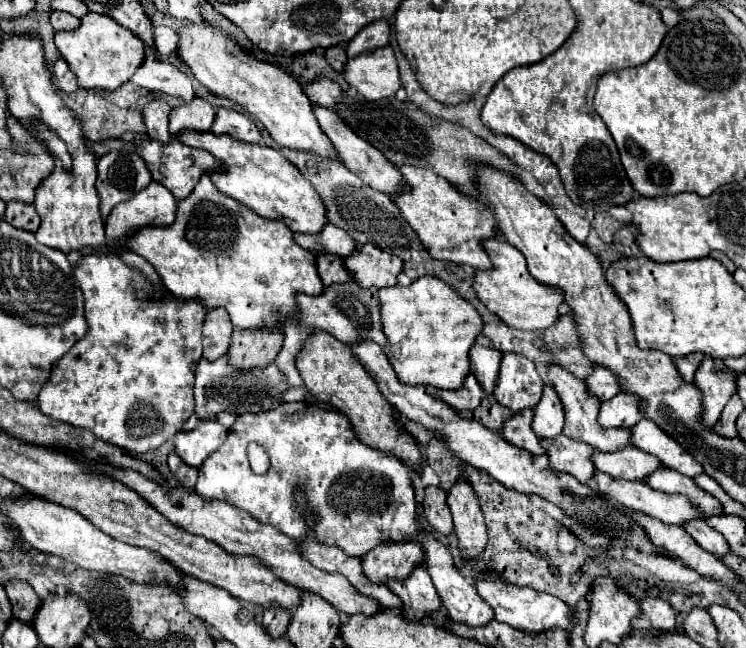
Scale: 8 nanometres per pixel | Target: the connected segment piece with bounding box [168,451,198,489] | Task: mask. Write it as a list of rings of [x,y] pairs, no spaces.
[[[174,451],[168,455],[168,467],[170,467],[174,479],[178,481],[178,487],[188,487],[188,489],[194,489],[196,487],[198,469],[188,467]]]

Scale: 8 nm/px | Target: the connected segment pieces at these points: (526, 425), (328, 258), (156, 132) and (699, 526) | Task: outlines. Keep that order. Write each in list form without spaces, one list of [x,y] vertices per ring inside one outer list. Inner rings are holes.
[[[520,411],[504,425],[504,439],[516,447],[522,447],[534,455],[544,455],[546,449],[540,445],[538,435],[532,429],[532,415],[534,411]]]
[[[316,255],[318,273],[322,277],[322,283],[330,287],[332,283],[350,283],[354,277],[344,267],[344,261],[338,255]]]
[[[150,101],[142,115],[144,115],[144,123],[148,129],[150,139],[160,141],[160,143],[170,143],[172,137],[168,133],[168,115],[170,115],[170,105],[166,101]]]
[[[694,521],[694,523],[686,523],[684,529],[688,531],[688,535],[692,535],[692,539],[706,551],[714,553],[716,557],[724,557],[730,553],[730,547],[724,539],[724,535],[720,535],[718,531],[714,531],[712,527],[708,527],[706,521]]]

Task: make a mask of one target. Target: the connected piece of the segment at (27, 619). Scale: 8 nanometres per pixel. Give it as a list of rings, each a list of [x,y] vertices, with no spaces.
[[[12,581],[6,585],[8,599],[12,603],[12,613],[22,623],[32,623],[38,607],[42,605],[42,599],[36,595],[36,591],[22,581]]]

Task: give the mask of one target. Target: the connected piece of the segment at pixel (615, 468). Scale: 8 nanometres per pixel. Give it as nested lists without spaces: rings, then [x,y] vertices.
[[[628,447],[624,451],[614,453],[596,453],[594,463],[598,471],[608,473],[614,479],[626,479],[626,481],[642,481],[654,471],[664,467],[660,459],[648,455],[646,451],[640,451],[638,447]]]

